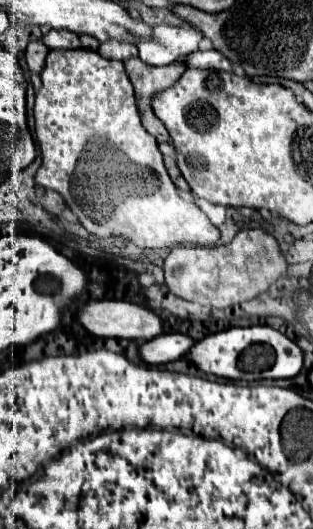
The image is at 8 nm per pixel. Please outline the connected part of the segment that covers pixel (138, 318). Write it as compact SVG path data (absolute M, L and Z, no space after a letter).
M87 301L79 315L79 323L93 335L97 337L117 337L117 339L139 339L139 341L149 341L155 339L163 333L163 323L161 319L147 307L129 303L129 301Z

